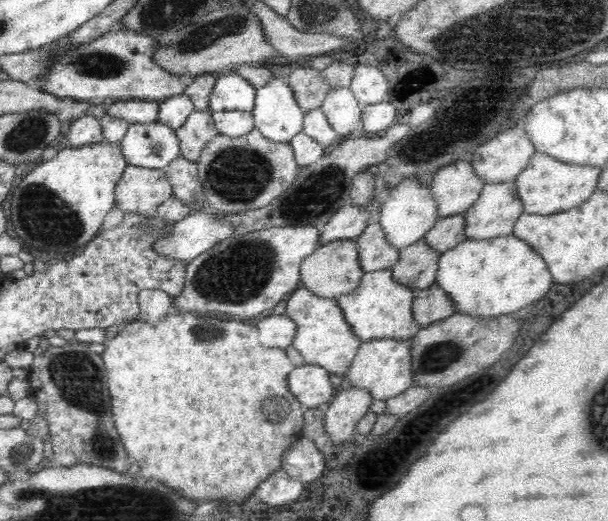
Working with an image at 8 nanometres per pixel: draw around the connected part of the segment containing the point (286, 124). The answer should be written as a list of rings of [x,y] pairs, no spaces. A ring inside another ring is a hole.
[[[273,79],[255,92],[254,127],[271,141],[290,143],[302,132],[304,116],[287,79]]]

